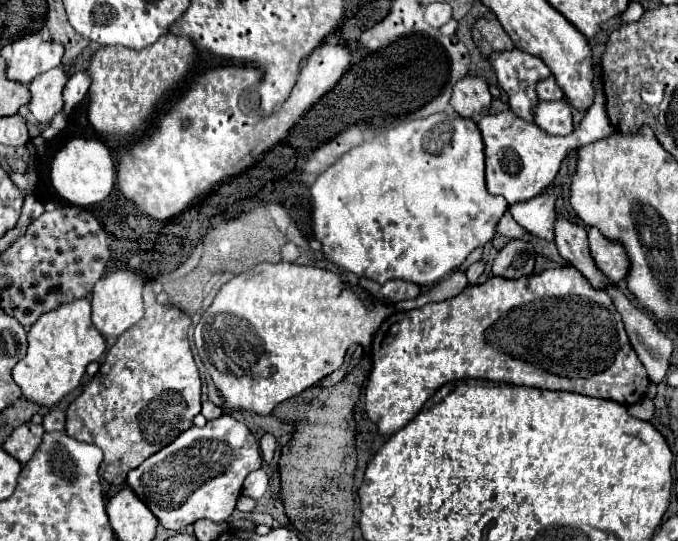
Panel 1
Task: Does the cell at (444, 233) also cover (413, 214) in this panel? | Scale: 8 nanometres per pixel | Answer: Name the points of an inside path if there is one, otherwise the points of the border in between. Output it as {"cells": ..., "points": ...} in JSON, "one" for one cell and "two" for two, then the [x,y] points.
{"cells":"one","points":[[430,223]]}

